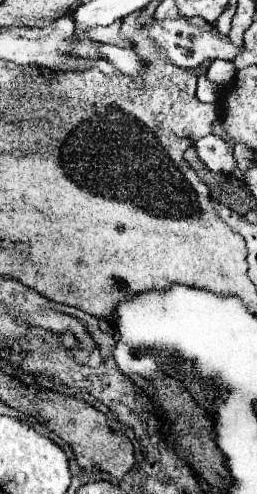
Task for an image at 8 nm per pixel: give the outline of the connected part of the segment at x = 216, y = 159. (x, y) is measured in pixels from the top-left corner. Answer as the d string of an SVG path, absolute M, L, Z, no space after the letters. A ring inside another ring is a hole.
M207 135L195 143L199 159L213 171L213 173L231 173L235 159L233 151L229 145L217 137L217 135Z

